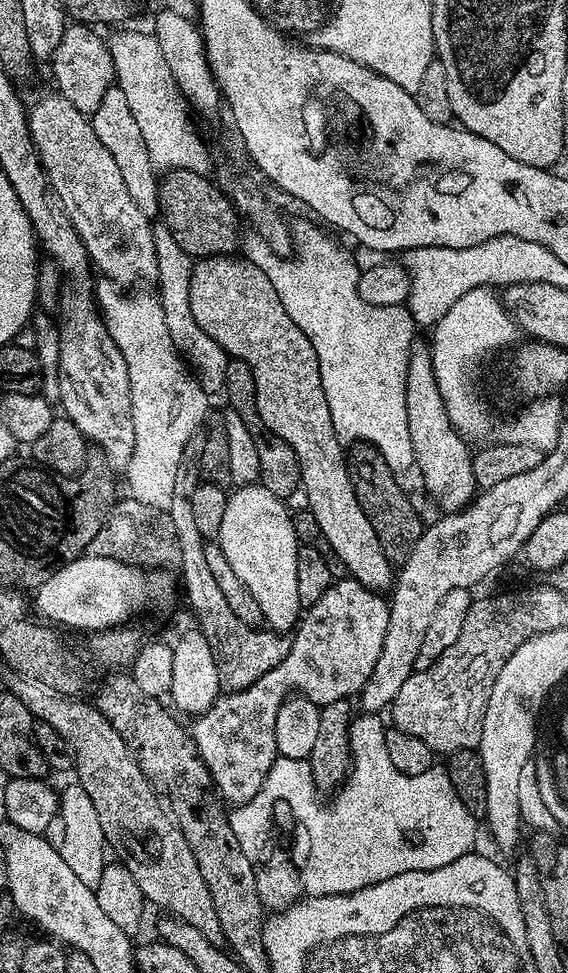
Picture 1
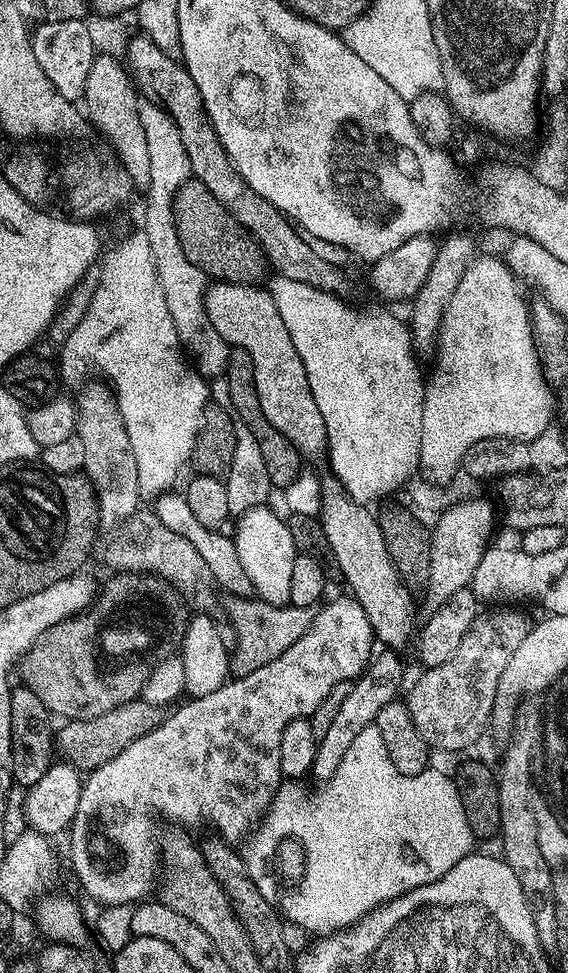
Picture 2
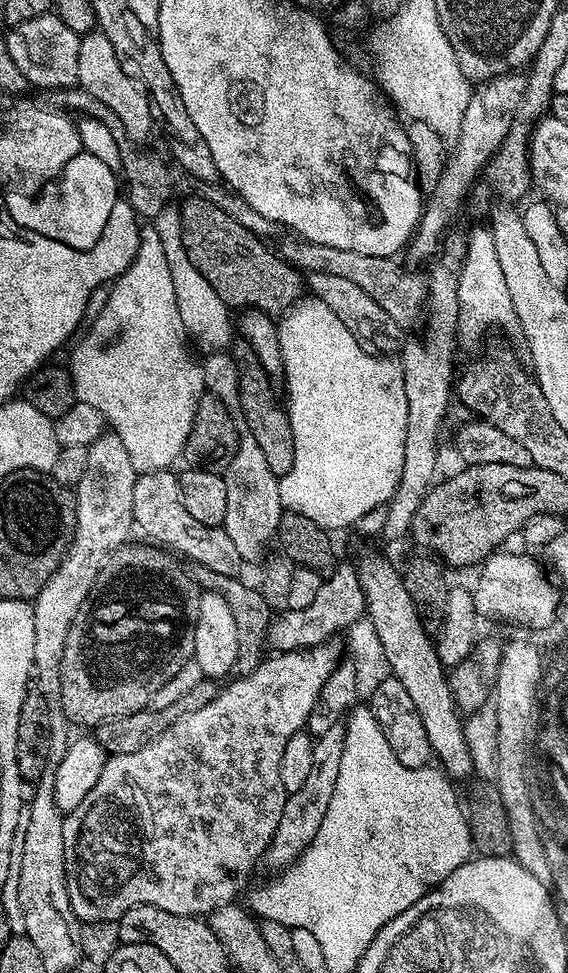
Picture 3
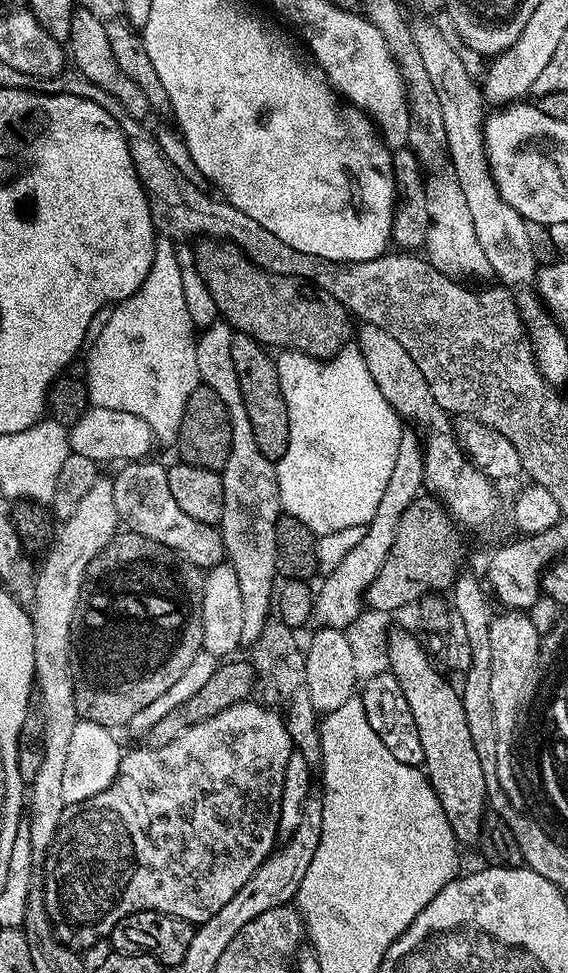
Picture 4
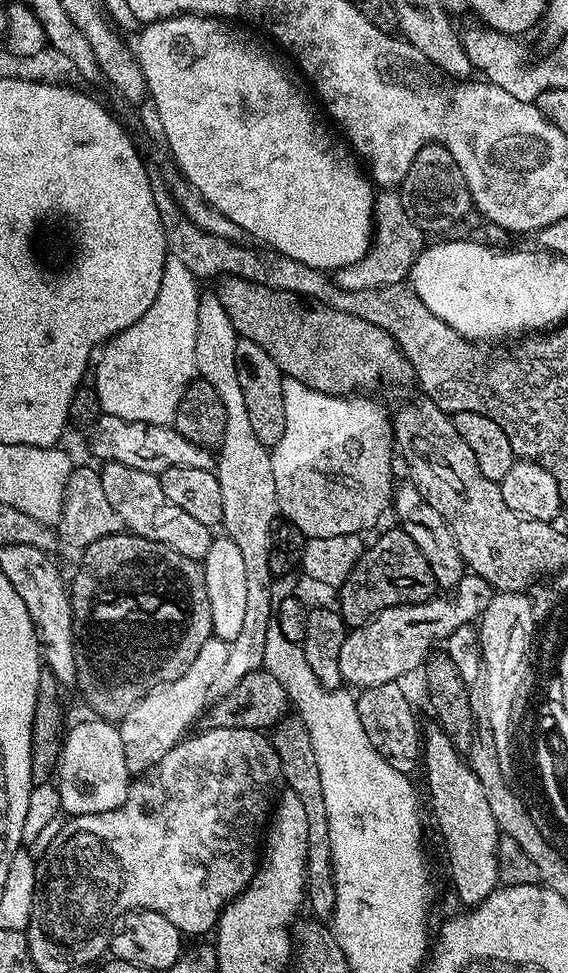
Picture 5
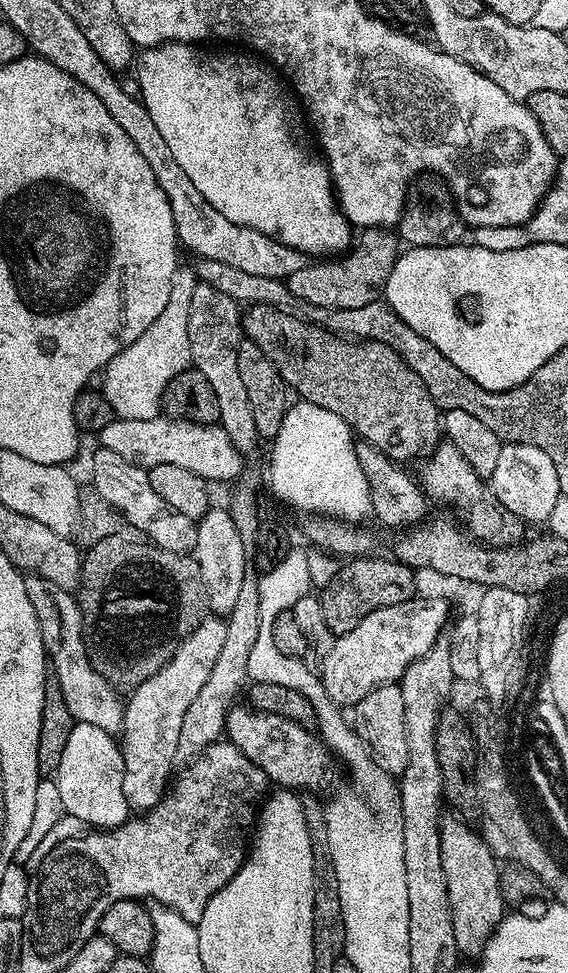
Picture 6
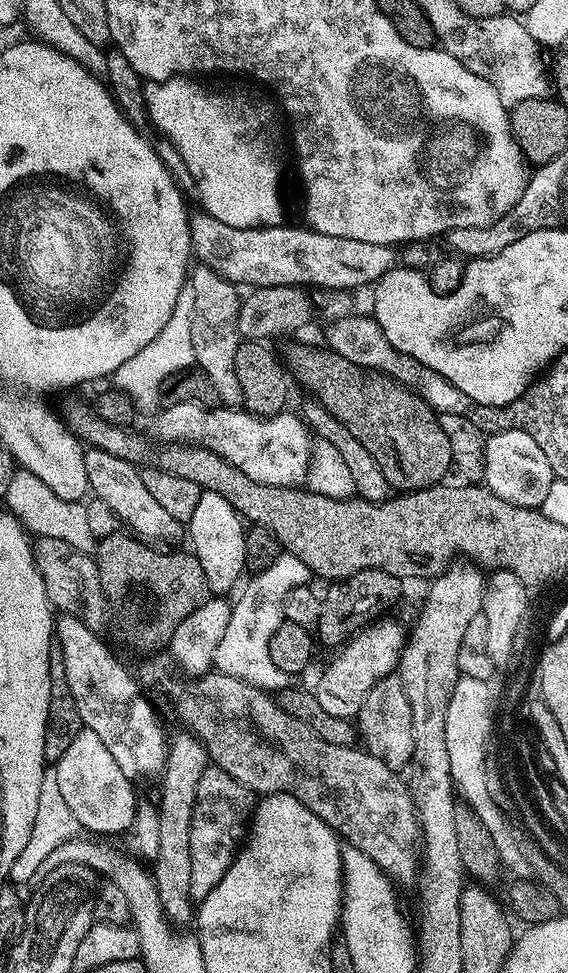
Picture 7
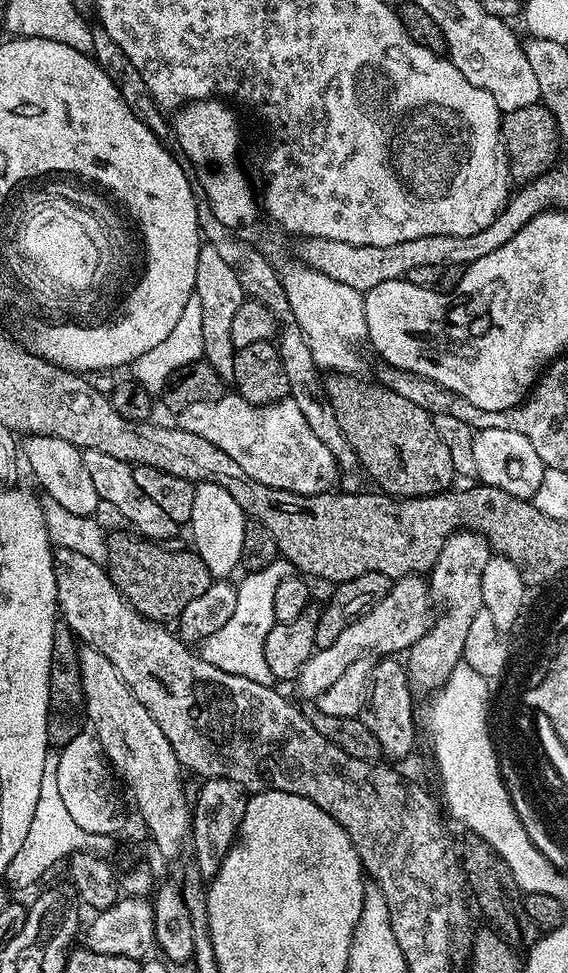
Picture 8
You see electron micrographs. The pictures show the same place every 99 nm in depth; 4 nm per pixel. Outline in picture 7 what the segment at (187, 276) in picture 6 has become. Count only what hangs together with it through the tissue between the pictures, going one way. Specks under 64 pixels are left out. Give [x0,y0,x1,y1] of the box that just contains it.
[114,282,195,410]

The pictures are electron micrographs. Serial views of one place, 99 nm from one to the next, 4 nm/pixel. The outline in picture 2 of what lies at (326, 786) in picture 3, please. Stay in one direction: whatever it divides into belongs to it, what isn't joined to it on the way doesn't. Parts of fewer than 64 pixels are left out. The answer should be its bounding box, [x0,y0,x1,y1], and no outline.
[311,650,404,782]

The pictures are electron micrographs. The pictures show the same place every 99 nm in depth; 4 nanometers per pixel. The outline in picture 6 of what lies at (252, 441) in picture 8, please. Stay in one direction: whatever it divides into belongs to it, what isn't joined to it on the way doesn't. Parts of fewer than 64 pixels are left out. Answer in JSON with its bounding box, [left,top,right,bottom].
[98,414,242,482]

